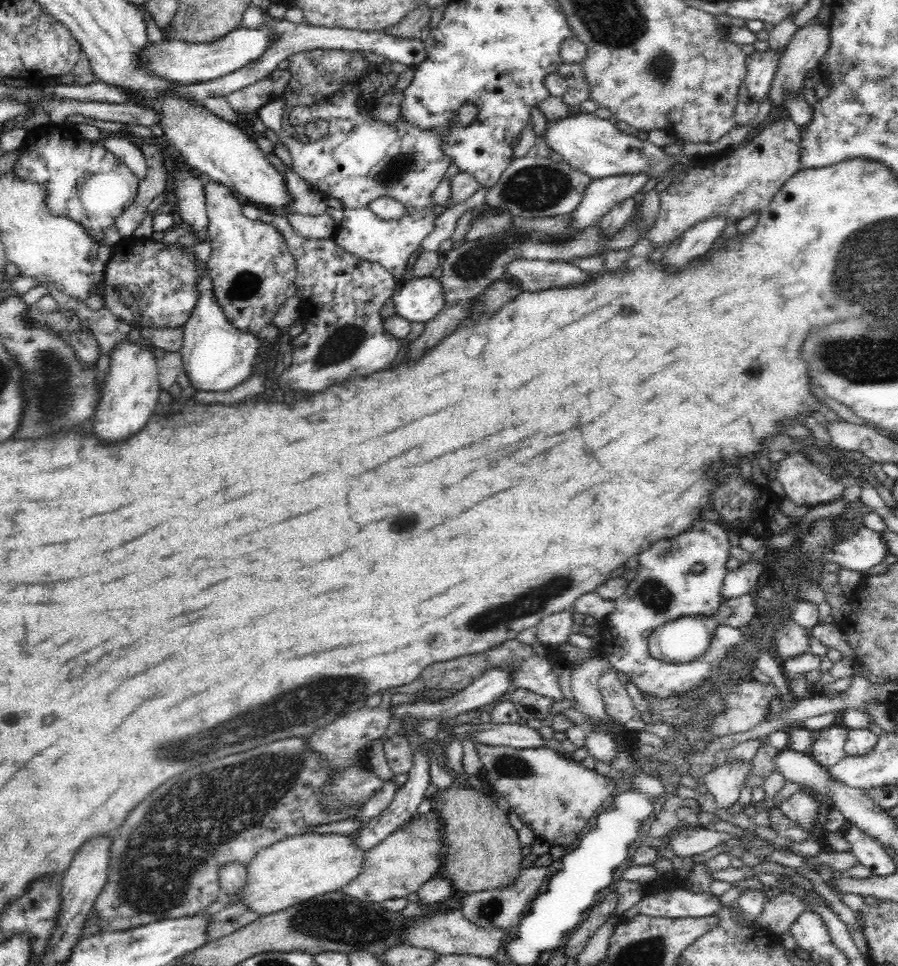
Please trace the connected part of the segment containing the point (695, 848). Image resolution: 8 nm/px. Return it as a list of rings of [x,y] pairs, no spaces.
[[[704,828],[701,831],[676,835],[674,838],[670,838],[668,844],[672,846],[676,856],[691,857],[728,841],[728,838],[730,838],[730,834],[726,834],[725,831],[718,832]]]

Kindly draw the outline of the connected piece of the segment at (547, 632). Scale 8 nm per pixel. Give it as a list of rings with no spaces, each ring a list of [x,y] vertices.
[[[573,606],[546,616],[536,625],[536,635],[545,647],[557,647],[567,640],[573,625],[572,614],[574,614]]]

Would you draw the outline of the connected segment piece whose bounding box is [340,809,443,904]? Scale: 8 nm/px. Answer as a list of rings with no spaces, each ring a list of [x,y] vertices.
[[[432,809],[406,827],[398,827],[382,842],[364,854],[362,869],[340,891],[344,895],[368,903],[407,898],[431,880],[440,868],[440,836],[442,834],[438,814]]]

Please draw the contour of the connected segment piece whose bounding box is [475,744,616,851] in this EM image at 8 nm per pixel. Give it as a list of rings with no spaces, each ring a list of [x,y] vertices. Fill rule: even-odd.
[[[475,745],[482,764],[481,774],[488,777],[497,792],[508,800],[512,812],[515,812],[524,827],[530,828],[536,838],[548,842],[550,848],[562,847],[567,851],[578,843],[578,834],[584,830],[588,820],[596,816],[598,810],[608,807],[616,783],[609,775],[597,773],[586,768],[573,758],[564,756],[556,749],[548,747],[515,749],[510,747]]]

